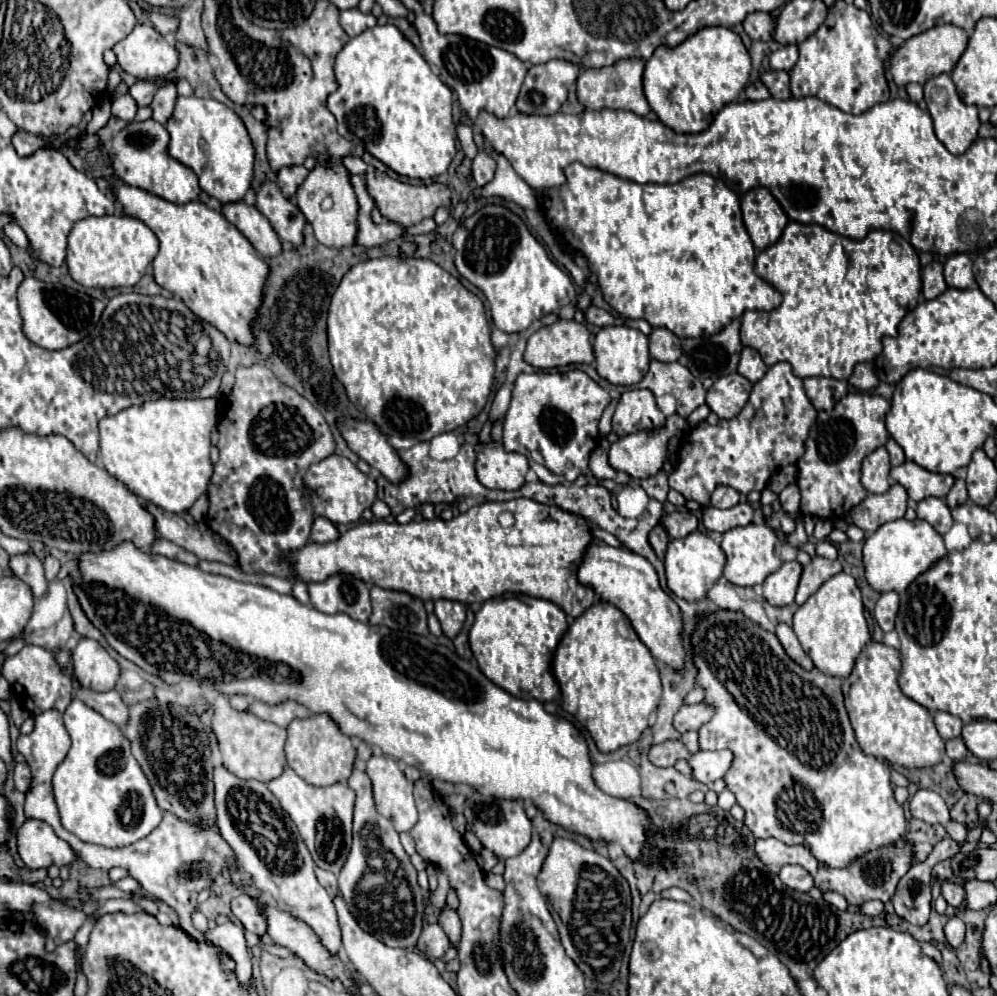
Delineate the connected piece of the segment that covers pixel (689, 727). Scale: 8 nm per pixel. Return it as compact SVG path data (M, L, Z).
M706 703L698 705L682 705L674 715L674 727L678 733L698 731L712 717L712 707Z

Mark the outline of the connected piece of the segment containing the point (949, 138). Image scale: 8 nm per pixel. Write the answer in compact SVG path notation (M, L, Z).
M938 75L932 77L926 85L924 85L924 101L928 105L928 113L934 121L934 131L936 137L946 145L946 149L954 155L964 153L978 137L978 107L976 105L966 105L962 101L962 97L956 93L956 85L952 81L950 75Z

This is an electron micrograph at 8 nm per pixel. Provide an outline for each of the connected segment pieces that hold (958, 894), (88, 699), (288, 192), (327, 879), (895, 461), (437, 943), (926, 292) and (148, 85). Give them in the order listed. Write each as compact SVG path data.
M946 881L942 885L942 895L948 901L948 905L964 909L964 885L958 881Z
M82 685L74 691L74 697L80 697L80 701L84 701L88 707L96 709L102 717L106 717L108 721L122 725L128 719L128 709L122 701L122 697L118 695L118 691L108 691L108 693L96 693L90 689L84 689Z
M292 165L292 167L284 167L278 171L278 187L282 189L282 193L286 197L292 197L298 189L298 185L306 179L308 169L304 165Z
M316 867L316 877L318 877L320 885L328 891L328 895L330 895L332 899L340 895L340 891L338 891L338 879L336 879L336 875L334 875L334 873L324 871L324 869L318 869L318 867Z
M890 439L890 441L886 443L886 451L890 453L890 463L892 463L892 465L900 465L900 463L906 461L902 447L900 447L894 439Z
M430 923L430 925L424 925L416 947L424 957L434 961L434 959L440 959L448 951L450 941L438 923Z
M938 261L926 265L922 269L922 295L924 299L936 299L940 293L946 291L946 281L942 277L942 265Z
M138 81L136 85L130 87L130 95L134 97L134 101L138 103L138 107L146 107L150 105L152 97L154 97L154 91L156 87L164 83L164 81Z

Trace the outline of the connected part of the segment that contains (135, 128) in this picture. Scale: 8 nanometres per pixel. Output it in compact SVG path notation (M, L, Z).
M154 119L128 125L124 131L120 131L112 139L112 145L108 151L114 157L114 171L126 185L144 189L144 191L158 195L170 203L184 205L188 201L196 201L200 195L198 177L192 169L178 163L176 159L172 159L166 153L168 139L170 139L170 135L166 131L166 127L156 123Z

